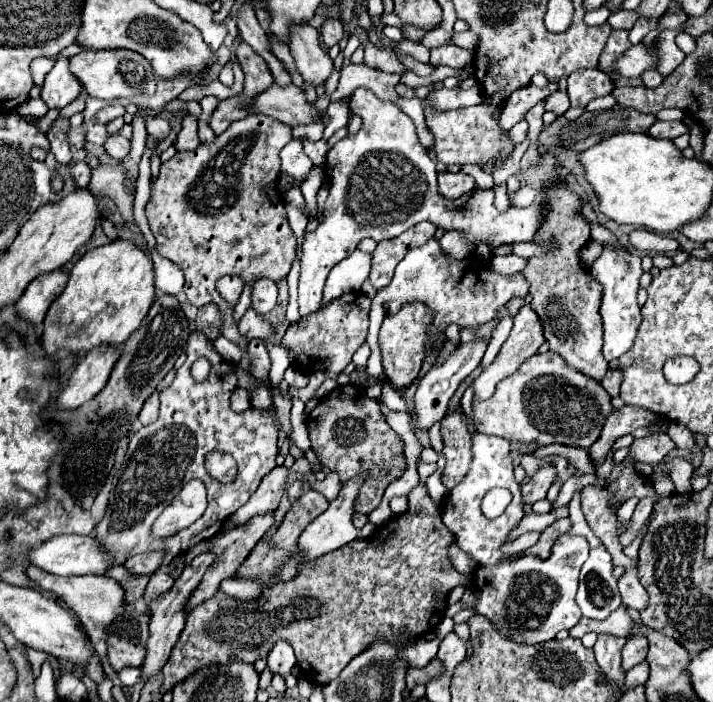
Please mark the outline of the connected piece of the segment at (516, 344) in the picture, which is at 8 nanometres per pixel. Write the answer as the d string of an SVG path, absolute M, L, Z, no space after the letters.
M523 306L521 312L515 316L513 330L505 344L501 346L499 354L491 362L489 368L473 382L473 396L475 400L489 400L495 392L499 380L511 376L523 360L537 352L537 348L545 342L543 326L531 306Z

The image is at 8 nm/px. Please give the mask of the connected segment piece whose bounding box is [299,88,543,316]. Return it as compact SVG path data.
M357 88L353 92L351 100L353 114L361 118L361 128L355 136L347 136L339 140L329 152L327 152L327 178L329 178L329 198L323 208L323 220L317 226L315 232L305 236L303 244L303 256L301 256L301 274L299 274L299 312L301 316L309 316L319 308L321 302L321 290L329 276L329 270L339 264L343 258L349 256L357 248L357 244L363 238L371 238L375 242L395 238L401 232L409 230L411 226L419 222L431 222L437 228L443 228L445 232L457 230L467 236L467 242L473 246L489 246L499 248L501 244L513 244L513 242L531 242L533 234L539 230L539 224L543 220L543 206L539 202L533 202L529 208L509 208L507 212L499 212L493 206L493 192L483 188L473 188L465 192L457 200L449 200L439 194L437 188L437 174L435 174L435 162L429 158L429 152L419 144L415 134L413 120L397 108L393 102L379 100L375 92L369 88Z

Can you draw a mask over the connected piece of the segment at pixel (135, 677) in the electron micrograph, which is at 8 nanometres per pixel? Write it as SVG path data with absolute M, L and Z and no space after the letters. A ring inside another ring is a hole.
M125 668L117 676L119 676L121 686L133 686L141 678L141 668Z

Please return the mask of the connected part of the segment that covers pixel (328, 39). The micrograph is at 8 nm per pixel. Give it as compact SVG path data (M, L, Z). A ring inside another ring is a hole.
M325 20L325 24L319 30L321 40L325 42L325 46L335 46L343 40L345 32L343 32L343 24L337 20Z

